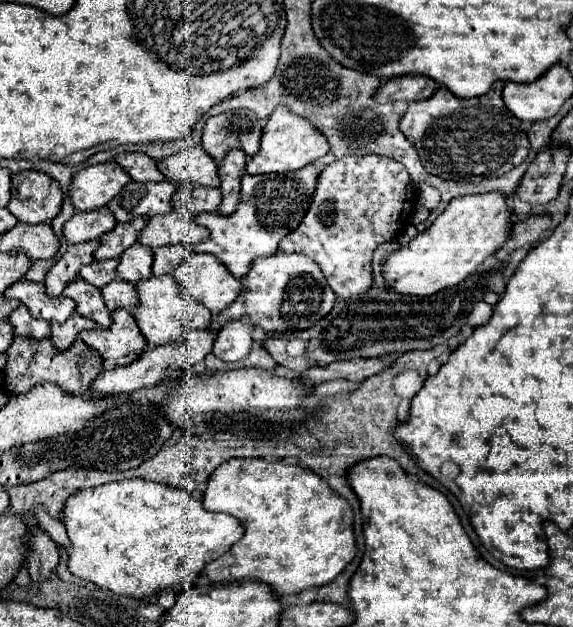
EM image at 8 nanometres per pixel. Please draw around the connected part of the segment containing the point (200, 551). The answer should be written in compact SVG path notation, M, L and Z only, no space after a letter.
M143 478L109 482L75 492L63 508L63 526L71 540L69 572L129 598L147 598L163 588L180 592L181 582L193 584L205 564L223 556L243 536L243 526L233 516L211 514L189 492Z

